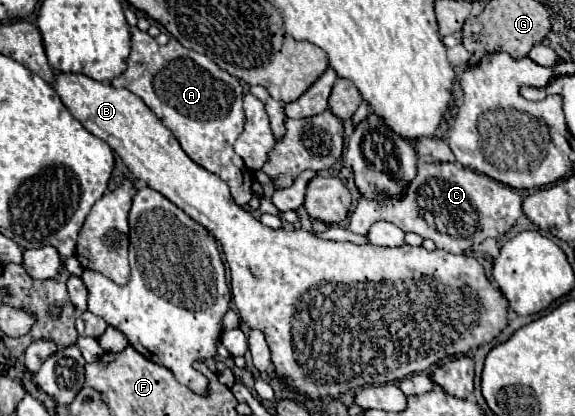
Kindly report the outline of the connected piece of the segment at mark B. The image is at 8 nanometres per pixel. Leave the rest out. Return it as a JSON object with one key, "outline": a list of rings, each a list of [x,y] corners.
{"outline":[[[56,74],[52,88],[88,132],[108,142],[134,178],[164,194],[220,242],[232,276],[232,298],[242,322],[266,336],[278,378],[296,392],[318,400],[326,396],[338,398],[348,390],[364,386],[400,382],[406,376],[430,370],[446,356],[470,354],[470,350],[492,342],[508,324],[506,298],[490,284],[474,256],[450,254],[438,248],[430,252],[408,244],[400,248],[358,246],[352,242],[322,240],[302,228],[268,228],[232,200],[230,188],[220,176],[196,164],[182,150],[176,136],[134,92],[96,82],[84,74]]]}

